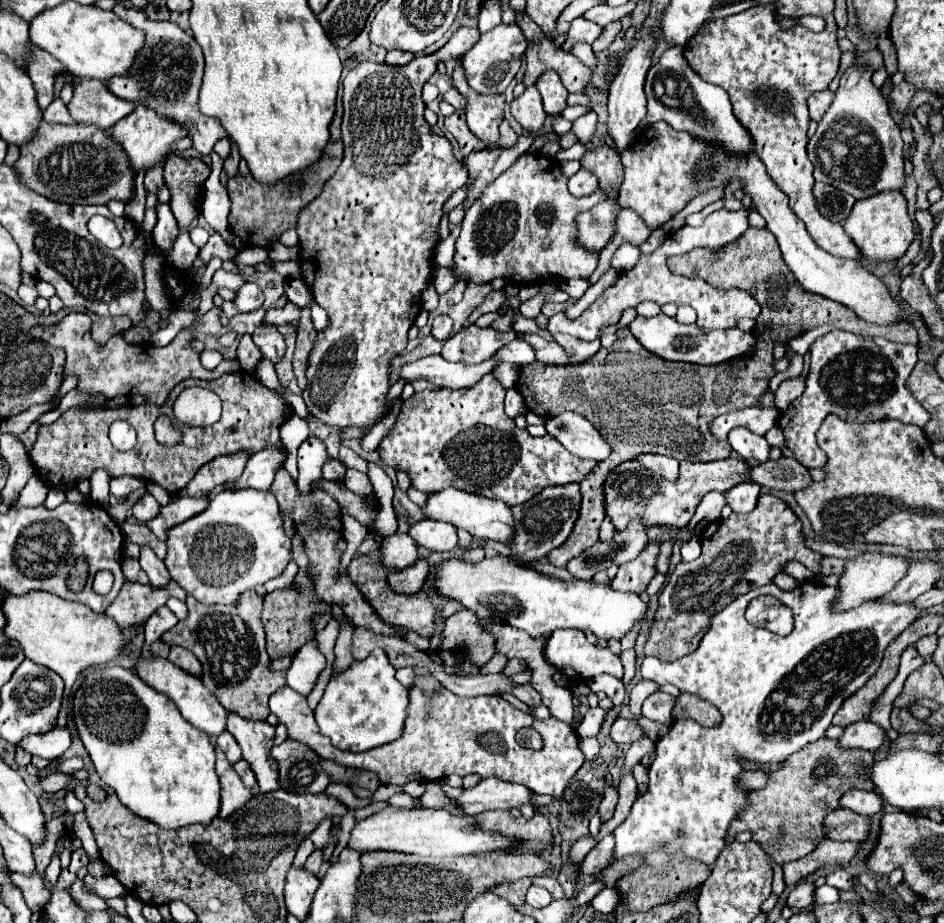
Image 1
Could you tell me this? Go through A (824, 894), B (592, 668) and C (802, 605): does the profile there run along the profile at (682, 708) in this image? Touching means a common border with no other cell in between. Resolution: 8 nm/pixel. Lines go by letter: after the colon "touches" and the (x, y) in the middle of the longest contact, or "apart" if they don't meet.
A: apart
B: apart
C: touches (706, 701)

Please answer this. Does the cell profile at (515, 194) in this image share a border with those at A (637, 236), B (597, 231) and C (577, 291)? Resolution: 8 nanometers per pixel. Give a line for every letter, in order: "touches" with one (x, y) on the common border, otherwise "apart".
A: touches (595, 267)
B: touches (591, 207)
C: touches (567, 279)

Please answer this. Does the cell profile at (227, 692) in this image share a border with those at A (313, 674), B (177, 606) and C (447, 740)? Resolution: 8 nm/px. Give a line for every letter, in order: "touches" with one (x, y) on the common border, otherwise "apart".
A: touches (286, 677)
B: touches (187, 612)
C: touches (271, 695)

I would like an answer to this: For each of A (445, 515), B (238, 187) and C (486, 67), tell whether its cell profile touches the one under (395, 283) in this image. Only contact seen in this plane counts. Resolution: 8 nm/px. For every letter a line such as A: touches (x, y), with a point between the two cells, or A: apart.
A: apart
B: touches (337, 167)
C: touches (472, 46)

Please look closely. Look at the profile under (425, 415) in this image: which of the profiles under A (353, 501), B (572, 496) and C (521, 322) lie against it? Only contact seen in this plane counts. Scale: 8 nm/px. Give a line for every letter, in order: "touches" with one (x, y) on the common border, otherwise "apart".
A: apart
B: touches (543, 489)
C: apart

